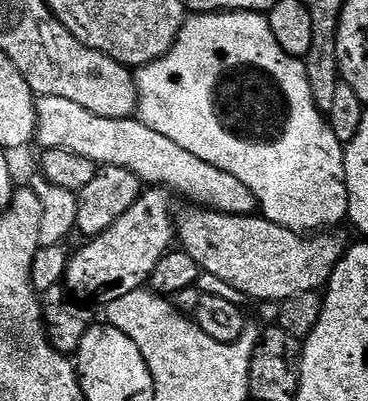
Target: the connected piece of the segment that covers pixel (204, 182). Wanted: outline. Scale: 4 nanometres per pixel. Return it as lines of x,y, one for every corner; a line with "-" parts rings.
51,96
37,97
36,114
36,144
39,144
39,149
70,148
76,154
92,158
96,165
132,170
132,174
141,178
143,185
165,187
176,194
180,192
192,199
190,201
215,212
249,216
255,211
254,191
244,186
240,178
228,174
211,161
196,158
196,154
184,150
184,146
176,146
172,138
152,130
152,126
144,126
142,120
100,118
100,114
92,114
92,110
84,110
84,106
68,102
68,98

